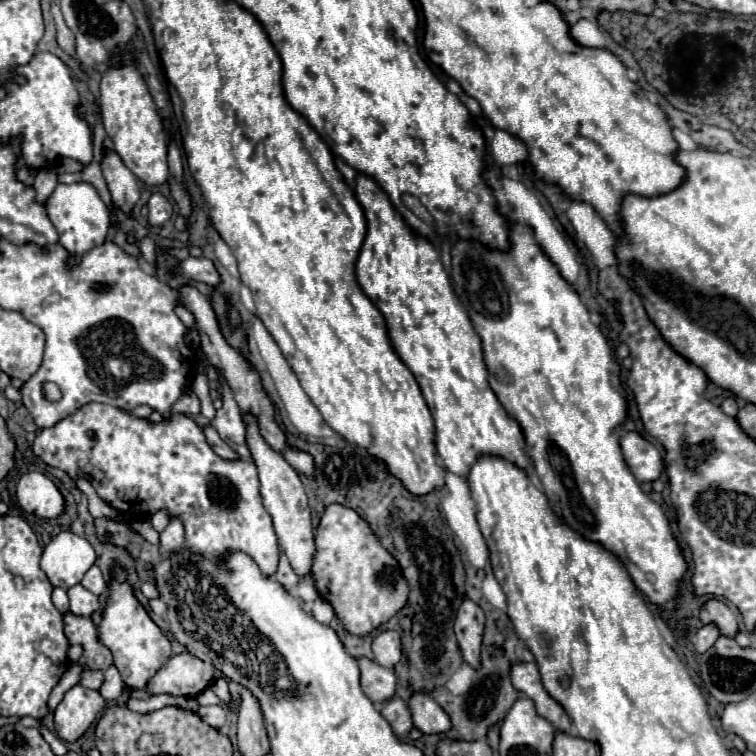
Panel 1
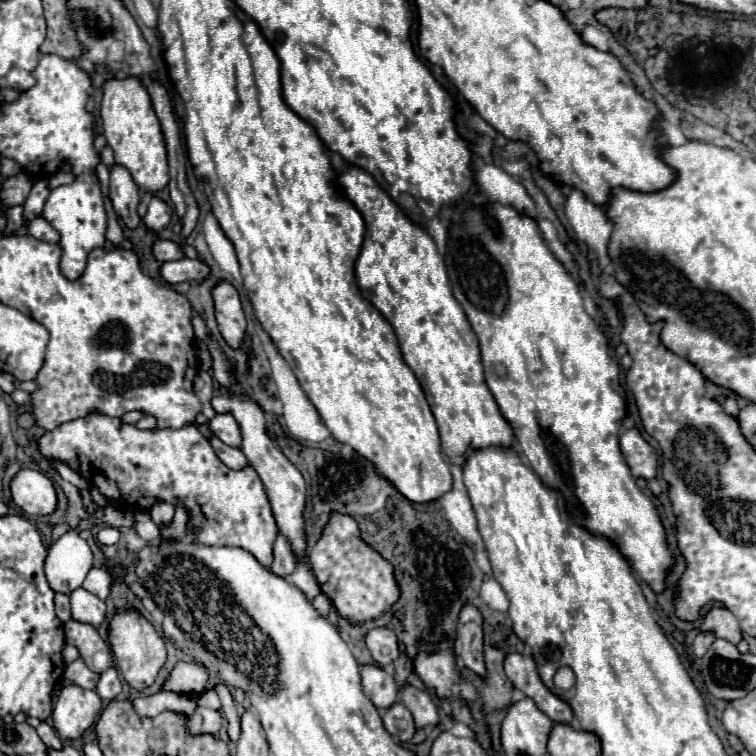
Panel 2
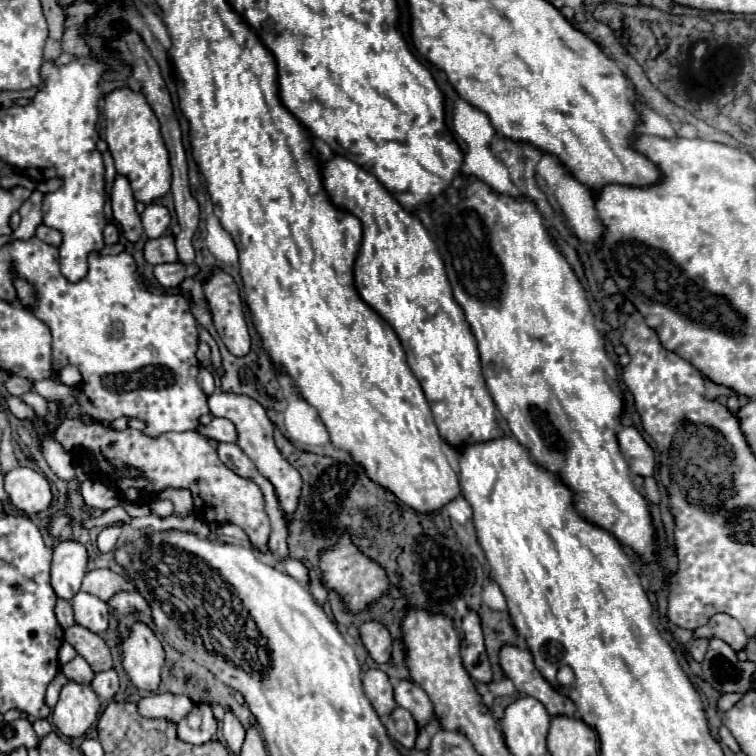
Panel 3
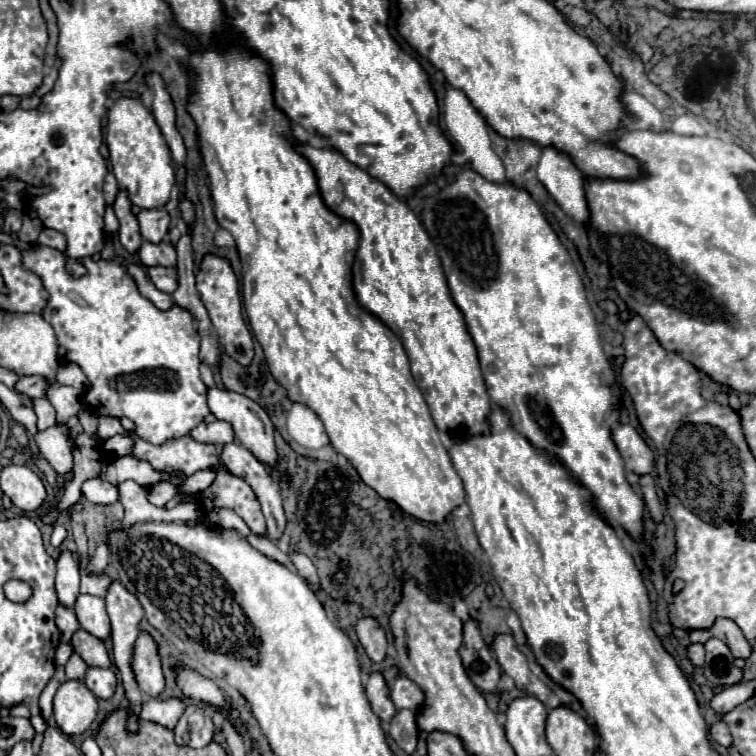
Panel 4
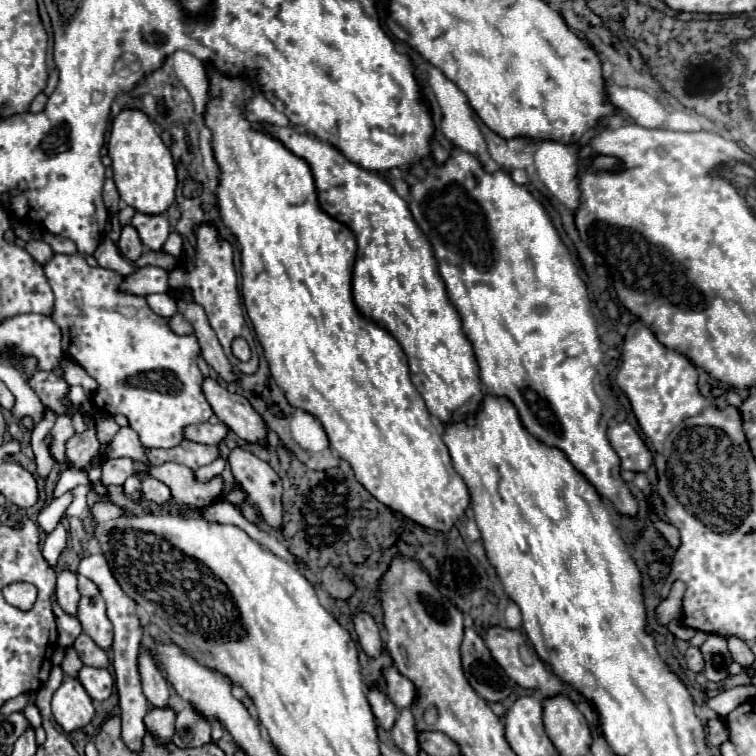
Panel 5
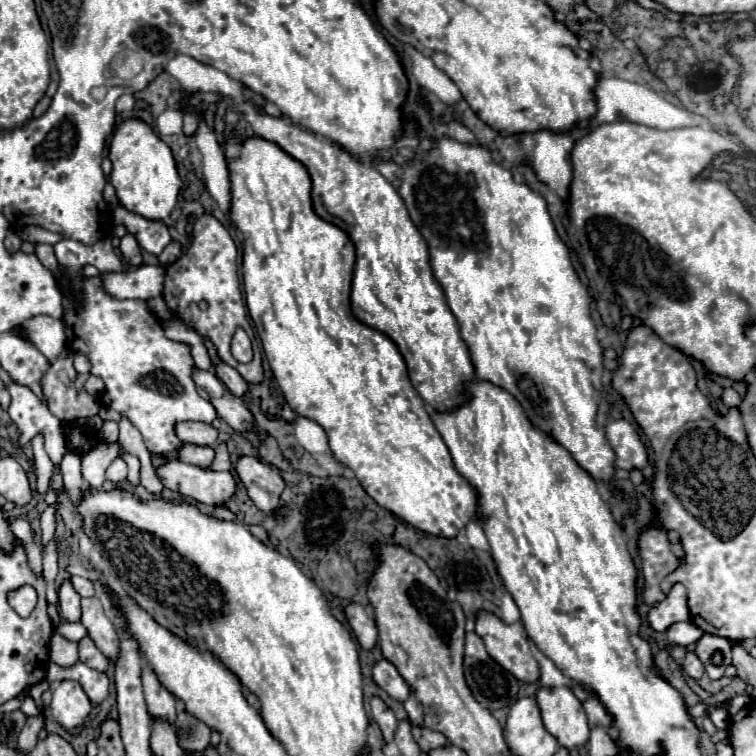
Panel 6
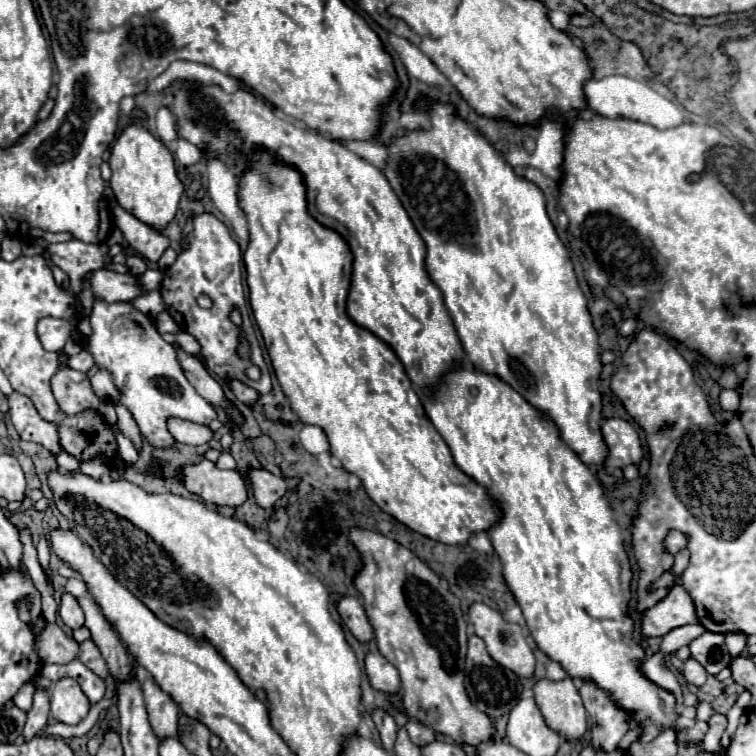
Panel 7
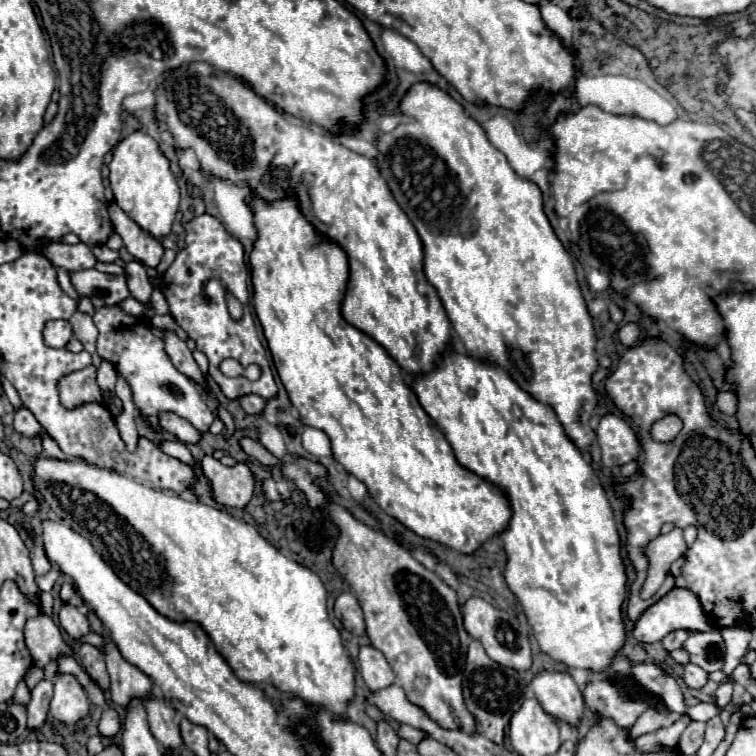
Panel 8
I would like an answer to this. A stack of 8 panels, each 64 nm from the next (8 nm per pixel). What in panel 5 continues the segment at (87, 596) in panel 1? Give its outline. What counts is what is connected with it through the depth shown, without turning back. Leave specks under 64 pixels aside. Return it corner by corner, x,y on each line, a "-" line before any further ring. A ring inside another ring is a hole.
100,596
96,598
82,598
78,606
78,616
82,624
82,630
102,648
108,650
112,648
114,642
114,632
112,632
112,622
106,616
104,600

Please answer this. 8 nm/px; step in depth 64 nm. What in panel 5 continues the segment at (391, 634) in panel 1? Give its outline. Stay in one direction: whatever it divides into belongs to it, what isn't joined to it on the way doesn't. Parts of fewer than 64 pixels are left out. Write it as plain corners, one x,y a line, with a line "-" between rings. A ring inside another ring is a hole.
356,612
352,620
354,620
354,628
356,628
362,650
368,656
378,656
382,652
382,636
374,618
368,612

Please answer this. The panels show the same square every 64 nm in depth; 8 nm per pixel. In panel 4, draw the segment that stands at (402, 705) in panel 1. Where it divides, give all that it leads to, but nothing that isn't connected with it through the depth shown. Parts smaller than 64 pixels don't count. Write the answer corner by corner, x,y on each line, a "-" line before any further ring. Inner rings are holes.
398,710
396,716
390,722
388,728
390,736
394,742
406,752
414,754
416,752
416,742
418,742
418,728
416,728
416,716
412,710

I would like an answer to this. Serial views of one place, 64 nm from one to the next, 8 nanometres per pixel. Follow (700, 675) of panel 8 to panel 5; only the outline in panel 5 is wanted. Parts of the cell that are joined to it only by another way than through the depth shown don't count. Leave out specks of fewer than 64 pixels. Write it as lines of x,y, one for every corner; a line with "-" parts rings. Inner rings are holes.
688,648
688,652
684,654
684,658
686,658
686,666
688,666
692,672
696,672
696,674
702,672
702,668
704,668
704,660
702,660
698,648

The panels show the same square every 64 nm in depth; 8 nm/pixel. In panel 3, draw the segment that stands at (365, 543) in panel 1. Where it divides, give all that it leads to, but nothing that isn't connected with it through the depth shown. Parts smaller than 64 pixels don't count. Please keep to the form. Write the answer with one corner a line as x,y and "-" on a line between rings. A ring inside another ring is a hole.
344,536
344,540
340,540
340,544
336,544
336,548
322,552
320,570
322,570
326,586
336,590
338,594
342,594
344,604
354,612
364,610
368,604
378,600
380,594
386,590
384,570
376,568
376,564
372,564
366,556
360,556
358,548
348,540
348,536

